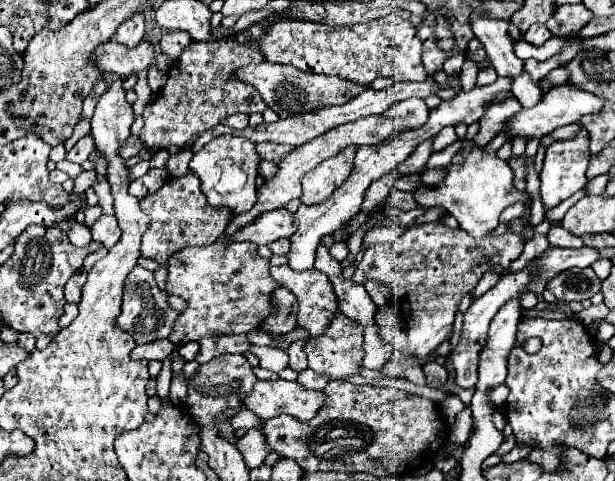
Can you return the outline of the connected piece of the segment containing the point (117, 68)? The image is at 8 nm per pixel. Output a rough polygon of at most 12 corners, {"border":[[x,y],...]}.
{"border":[[111,39],[93,51],[101,73],[129,77],[153,63],[153,45]]}

